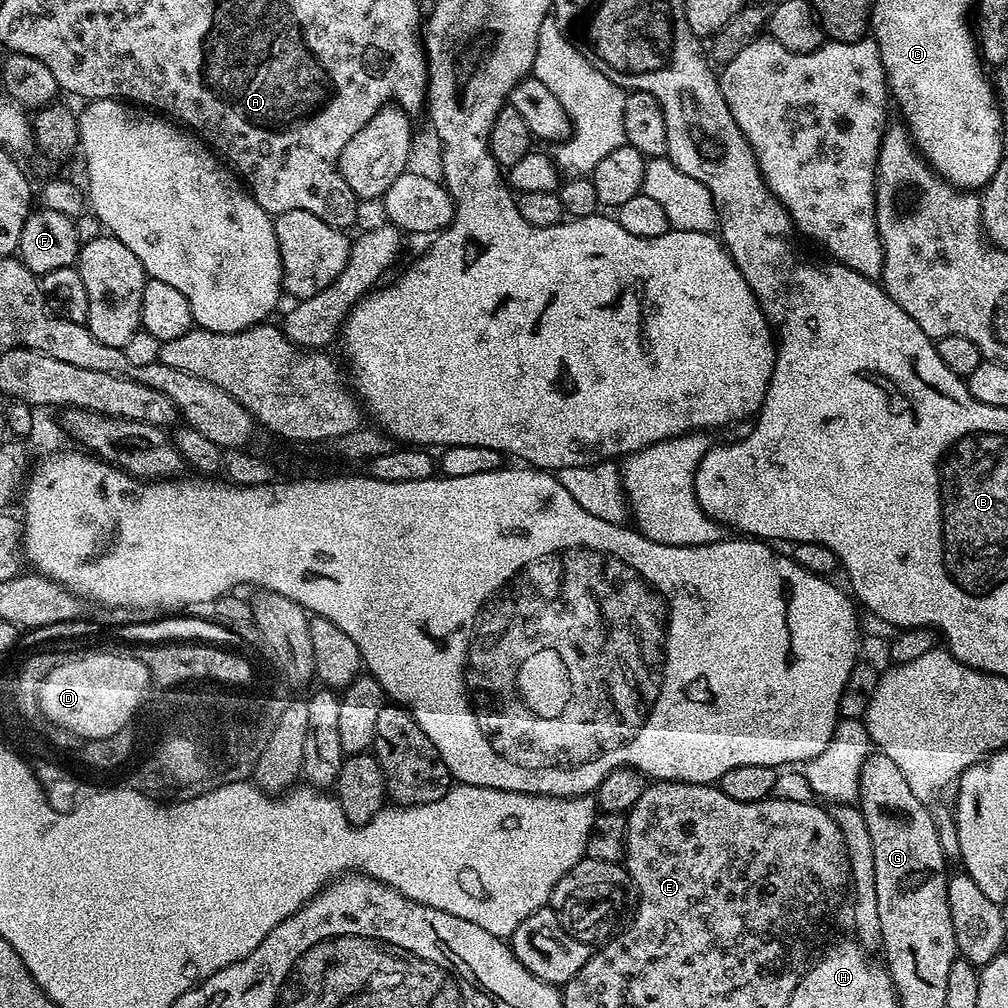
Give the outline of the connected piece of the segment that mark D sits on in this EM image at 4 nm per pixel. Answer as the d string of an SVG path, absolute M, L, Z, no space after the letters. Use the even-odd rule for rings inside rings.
M88 652L85 656L76 656L73 660L61 659L56 668L50 669L40 688L40 708L43 719L49 725L70 730L73 738L81 741L110 738L110 734L118 734L118 730L129 727L137 719L142 705L148 699L151 674L149 665L132 662L126 656L116 652Z

